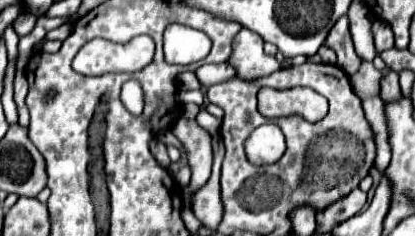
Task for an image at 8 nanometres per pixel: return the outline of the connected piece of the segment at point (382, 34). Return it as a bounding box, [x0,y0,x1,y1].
[371,19,394,54]

